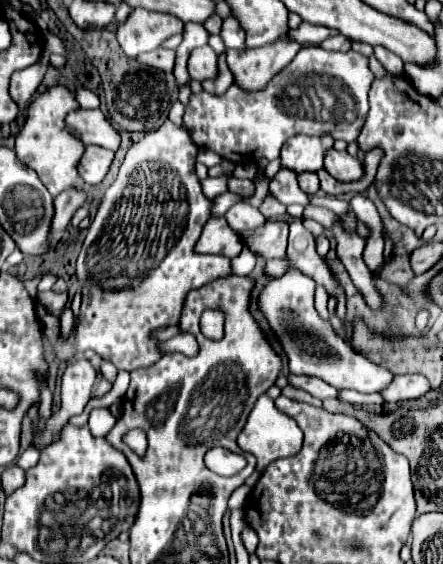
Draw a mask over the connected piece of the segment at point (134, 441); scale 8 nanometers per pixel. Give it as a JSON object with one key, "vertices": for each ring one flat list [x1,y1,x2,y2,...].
{"vertices":[[132,429,124,435,122,439,138,457,144,457,146,455,146,449,148,449,148,439,146,439,146,433,142,429]]}

